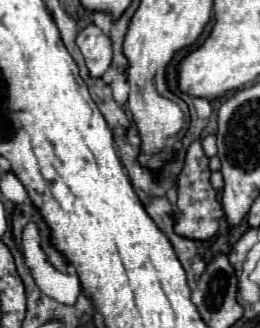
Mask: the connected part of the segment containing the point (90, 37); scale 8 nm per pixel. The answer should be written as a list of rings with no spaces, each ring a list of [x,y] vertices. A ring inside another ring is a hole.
[[[96,24],[86,26],[78,34],[76,44],[78,44],[78,48],[80,48],[80,52],[82,52],[84,60],[86,60],[90,76],[98,78],[98,76],[102,76],[110,68],[110,62],[112,62],[112,42]]]

